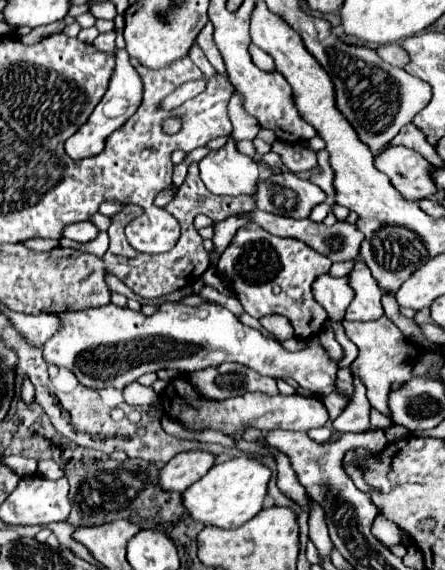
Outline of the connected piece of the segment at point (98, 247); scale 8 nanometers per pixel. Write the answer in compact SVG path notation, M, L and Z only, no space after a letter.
M100 231L96 239L86 244L80 244L73 240L61 238L61 246L69 246L69 248L75 248L83 253L90 253L102 257L109 247L109 236L107 232Z

